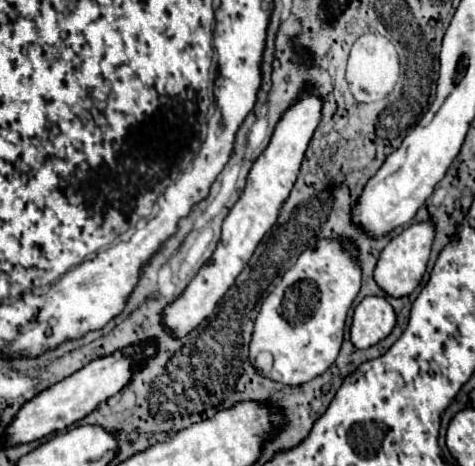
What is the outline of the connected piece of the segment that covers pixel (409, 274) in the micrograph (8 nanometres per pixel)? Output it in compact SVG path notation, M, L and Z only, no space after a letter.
M425 221L425 223L419 223L419 225L407 227L403 233L399 233L395 239L391 239L387 243L387 247L381 251L377 267L373 271L375 283L387 295L391 295L391 297L405 297L421 283L421 277L423 277L427 261L429 261L429 251L431 251L433 235L435 235L433 223Z

